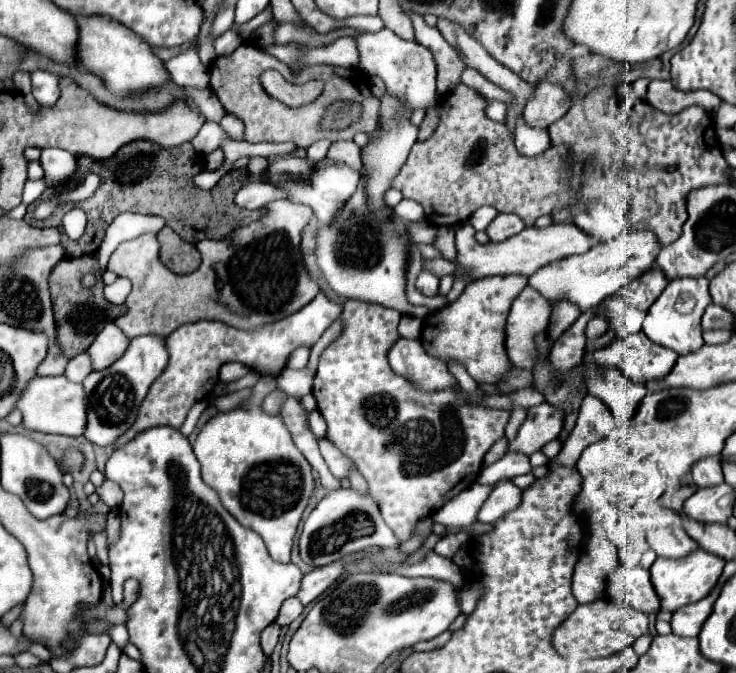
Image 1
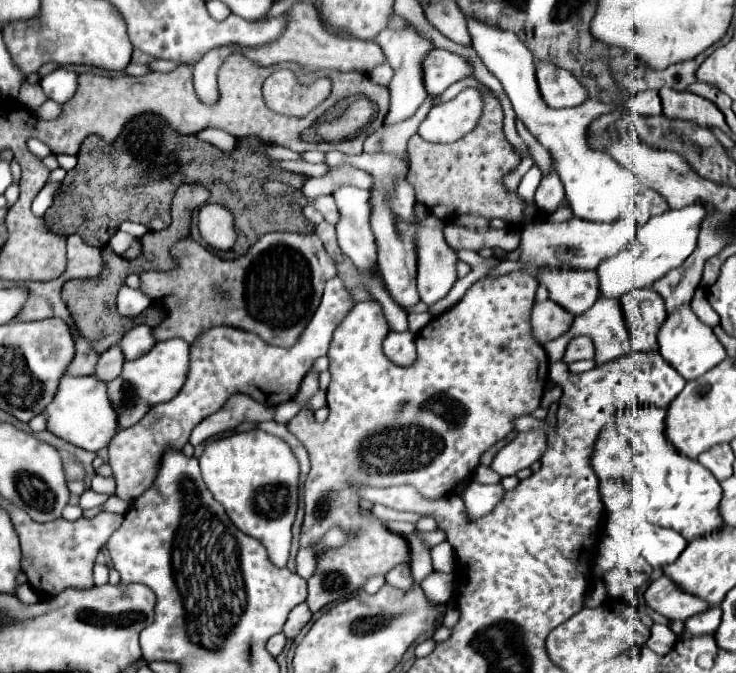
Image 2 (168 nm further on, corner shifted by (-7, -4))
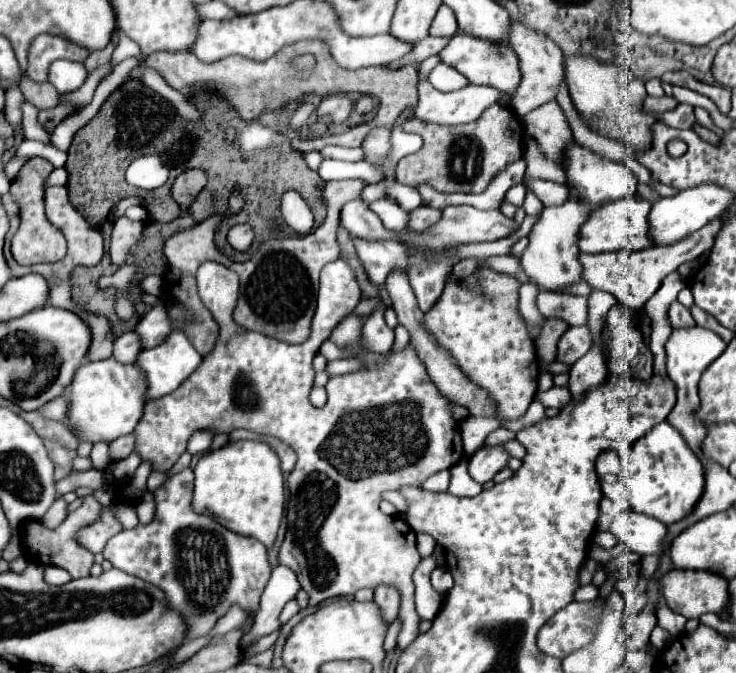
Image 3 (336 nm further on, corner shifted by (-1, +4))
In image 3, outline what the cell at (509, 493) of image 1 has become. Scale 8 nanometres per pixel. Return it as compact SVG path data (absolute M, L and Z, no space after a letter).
M461 459L449 471L451 471L451 485L449 485L447 493L453 493L455 497L475 497L483 491L483 487L469 477L465 459Z

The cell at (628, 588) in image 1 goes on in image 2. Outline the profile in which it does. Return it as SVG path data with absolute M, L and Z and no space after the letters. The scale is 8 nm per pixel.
M667 577L655 579L645 589L643 597L647 607L651 607L653 611L657 611L659 615L671 621L677 621L677 619L683 621L691 615L697 615L709 609L709 605L703 605L703 601L695 601L695 597L687 597L687 593L679 593L679 589L675 589L675 585L667 581Z

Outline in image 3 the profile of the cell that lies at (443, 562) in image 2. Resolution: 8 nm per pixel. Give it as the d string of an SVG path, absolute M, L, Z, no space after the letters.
M431 555L431 557L421 559L421 563L417 565L417 569L413 573L417 613L421 619L429 619L429 621L433 621L433 617L439 613L439 609L443 605L443 595L439 595L429 583L429 575L435 567L437 567L437 563L435 563L435 557Z

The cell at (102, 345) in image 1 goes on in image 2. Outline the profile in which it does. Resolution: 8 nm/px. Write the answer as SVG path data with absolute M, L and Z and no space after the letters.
M135 325L117 343L117 347L123 351L125 361L141 357L143 353L147 353L147 349L151 349L151 345L155 345L155 339L151 337L151 327L147 325Z

